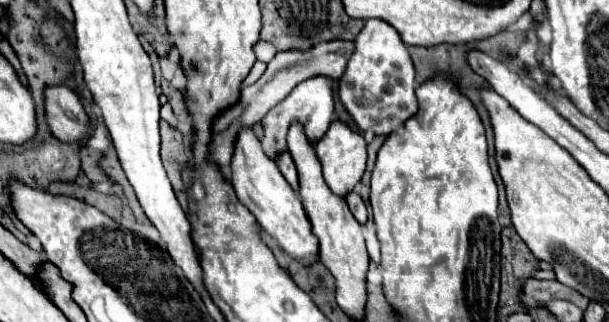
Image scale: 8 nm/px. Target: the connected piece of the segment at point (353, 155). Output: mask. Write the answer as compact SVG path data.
M335 119L335 121L331 121L327 133L315 143L315 151L323 165L323 177L325 177L325 183L329 185L329 189L337 195L347 195L359 183L359 179L365 171L367 141L363 139L363 135L353 131L349 127L349 123Z

